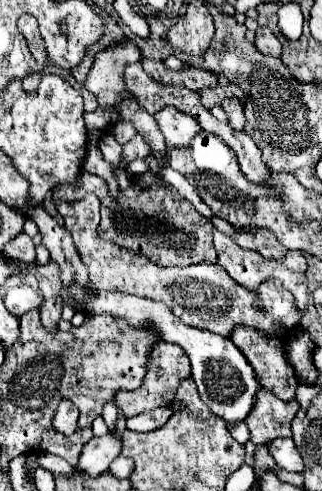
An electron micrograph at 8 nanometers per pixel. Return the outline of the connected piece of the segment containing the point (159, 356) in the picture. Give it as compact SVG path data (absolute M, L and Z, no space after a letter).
M157 340L151 346L151 352L147 356L147 374L143 378L143 384L137 390L119 390L115 394L115 402L119 400L117 404L119 404L125 418L137 416L137 414L151 410L155 406L171 406L173 396L179 386L179 380L187 378L189 374L191 374L191 366L189 366L189 358L187 358L185 350L181 350L181 346L173 346L169 342Z

